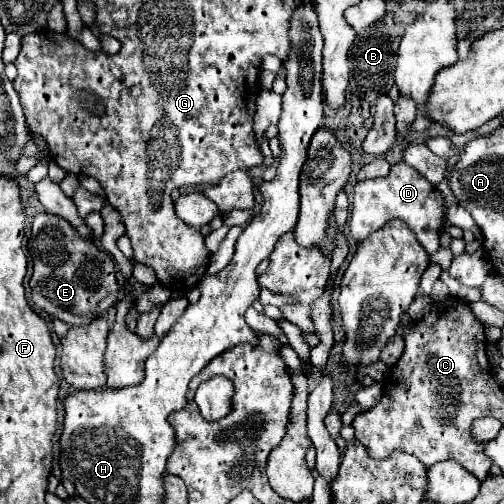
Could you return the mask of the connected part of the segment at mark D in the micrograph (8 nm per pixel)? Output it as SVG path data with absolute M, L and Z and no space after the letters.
M399 162L391 166L391 172L387 178L375 178L357 182L355 196L353 196L353 210L351 210L351 236L361 242L371 232L383 228L389 220L401 218L411 226L421 246L433 254L439 248L439 236L441 236L441 224L443 224L443 198L441 192L427 182L425 176L421 176L415 168L411 168L405 162Z

